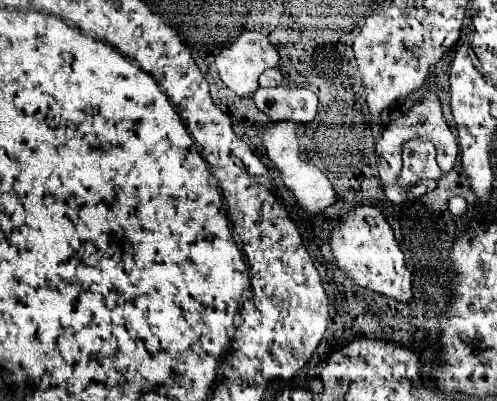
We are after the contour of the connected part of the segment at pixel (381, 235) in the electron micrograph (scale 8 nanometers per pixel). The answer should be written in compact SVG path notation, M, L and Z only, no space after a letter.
M354 206L346 214L340 216L338 226L330 234L330 250L334 254L334 264L338 270L342 270L356 286L370 286L370 290L390 296L400 302L412 300L412 274L408 272L404 264L404 254L398 248L398 242L394 238L394 232L382 212L376 206Z

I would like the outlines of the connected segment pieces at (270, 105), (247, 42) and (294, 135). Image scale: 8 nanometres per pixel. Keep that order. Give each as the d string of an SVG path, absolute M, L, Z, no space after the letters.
M295 86L260 88L254 94L254 102L260 112L266 116L270 114L272 122L312 122L319 106L318 98L312 90Z
M246 32L238 36L230 46L226 46L218 56L216 56L216 68L222 78L222 82L234 90L240 98L252 96L258 90L258 76L270 68L268 64L280 64L280 54L278 50L268 42L268 38L260 32Z
M290 122L290 124L266 124L266 126L262 126L262 130L258 132L258 136L262 138L262 144L266 148L268 158L280 170L284 186L296 196L298 204L304 210L316 214L316 212L322 212L324 208L328 208L330 204L334 204L336 192L330 186L328 178L316 166L312 166L308 162L302 162L302 158L300 158L300 146L298 146L298 128L300 128L298 122Z

